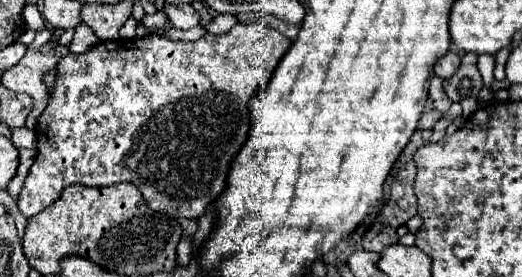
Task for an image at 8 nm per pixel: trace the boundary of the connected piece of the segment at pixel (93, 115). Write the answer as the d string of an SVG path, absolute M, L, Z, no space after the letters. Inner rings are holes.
M251 22L251 24L235 24L225 34L205 34L201 40L195 40L195 42L175 42L175 40L169 40L165 34L149 34L145 38L99 42L83 54L65 56L57 66L59 76L55 80L55 92L49 98L47 108L43 110L43 114L37 120L37 128L35 128L35 134L39 134L37 156L35 156L35 164L31 166L31 170L27 174L25 186L19 194L21 214L25 218L31 218L31 216L43 212L47 206L51 206L61 196L65 186L71 186L77 182L83 186L109 186L109 184L117 184L117 182L131 182L141 190L145 202L157 212L165 212L165 214L177 216L177 218L203 216L207 212L207 208L225 190L231 162L235 160L235 156L239 154L239 150L243 148L243 144L251 132L251 124L253 124L251 98L253 98L253 94L257 96L267 86L267 82L271 80L277 64L281 62L281 58L289 50L289 46L291 46L291 40L285 34Z

